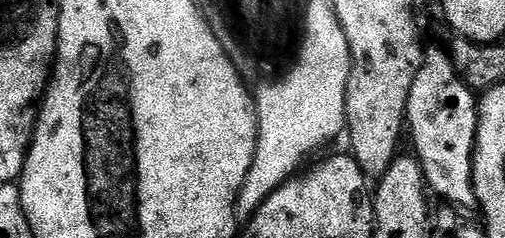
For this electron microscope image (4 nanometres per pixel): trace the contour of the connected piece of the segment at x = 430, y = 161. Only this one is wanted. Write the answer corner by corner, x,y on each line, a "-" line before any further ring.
428,47
417,74
413,78
413,90
409,90
407,103
406,127
409,129
409,140
415,143
413,155
423,167
427,178
427,187
432,193
437,192
450,205
459,210
475,208
477,199
473,184
473,162
475,161
475,138
479,125
479,100
476,93
459,77
459,71
451,61
450,55
439,48

